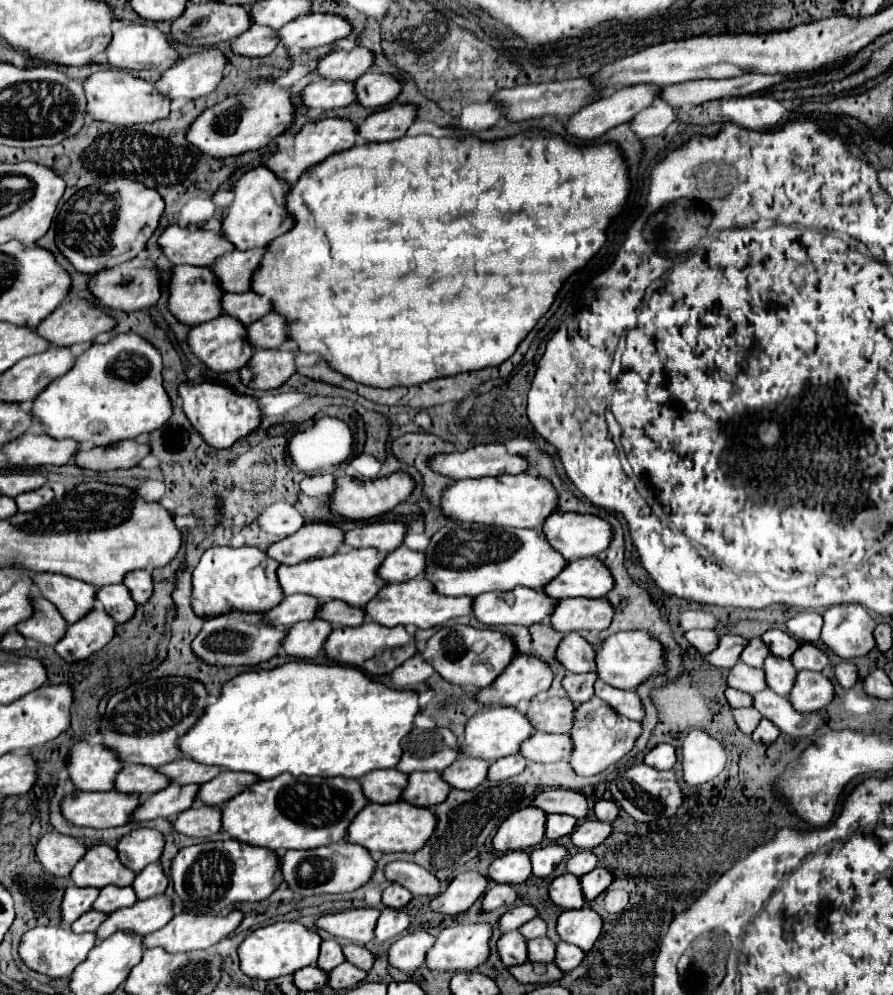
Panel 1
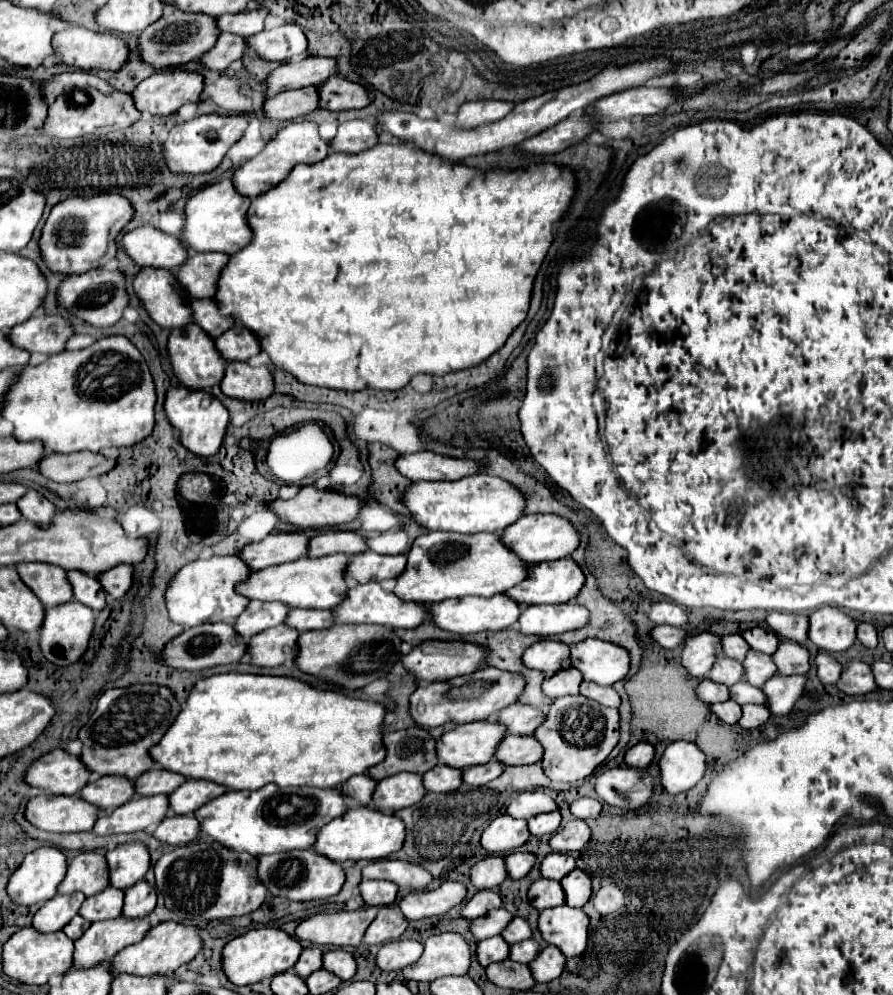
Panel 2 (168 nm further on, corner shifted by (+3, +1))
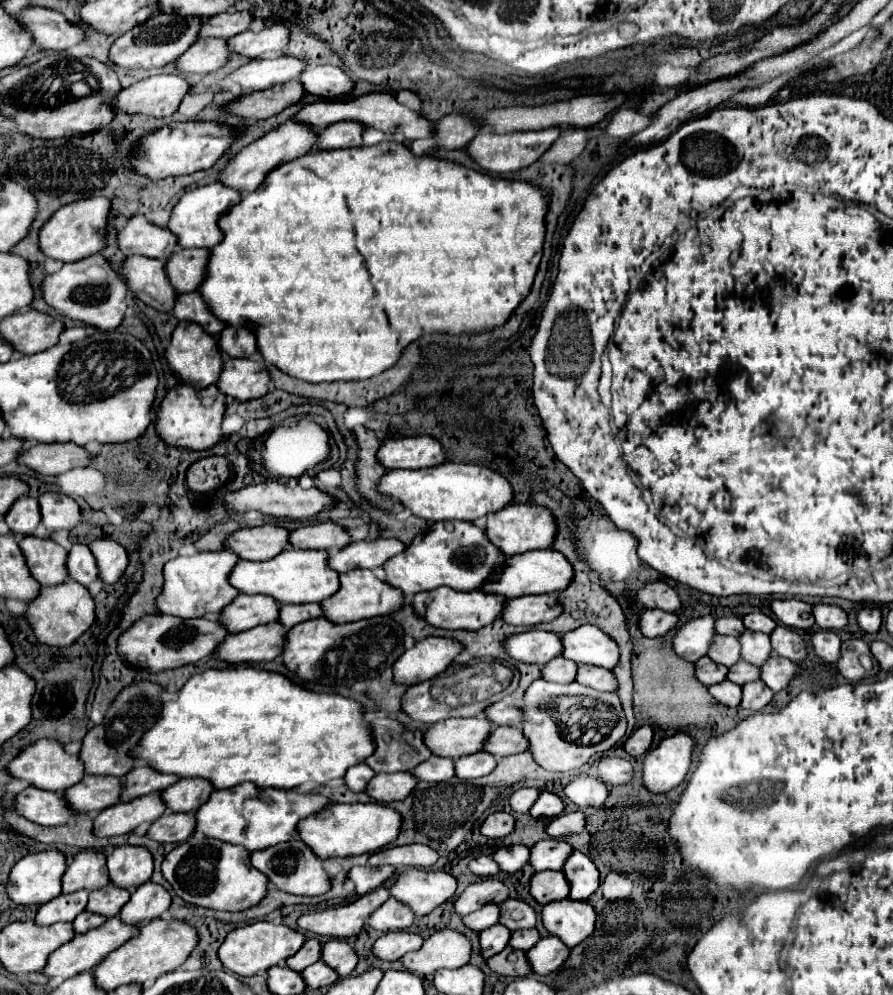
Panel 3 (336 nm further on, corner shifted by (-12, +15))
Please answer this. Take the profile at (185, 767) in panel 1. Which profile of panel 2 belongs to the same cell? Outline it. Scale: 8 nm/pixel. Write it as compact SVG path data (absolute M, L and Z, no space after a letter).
M153 768L147 770L145 774L141 774L135 782L135 794L137 796L155 796L155 794L171 794L175 788L179 788L185 782L183 776L161 770L161 768Z

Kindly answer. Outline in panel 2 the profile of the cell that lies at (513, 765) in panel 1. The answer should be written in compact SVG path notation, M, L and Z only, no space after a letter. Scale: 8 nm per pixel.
M491 760L481 766L469 766L463 770L463 782L469 786L485 786L487 782L501 776L503 766L497 760Z

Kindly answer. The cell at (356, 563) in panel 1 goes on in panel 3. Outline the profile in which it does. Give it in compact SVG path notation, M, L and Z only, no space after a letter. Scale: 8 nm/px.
M288 548L286 552L264 562L240 560L232 570L232 586L244 594L270 594L280 604L304 604L322 602L340 588L340 574L328 566L328 552Z

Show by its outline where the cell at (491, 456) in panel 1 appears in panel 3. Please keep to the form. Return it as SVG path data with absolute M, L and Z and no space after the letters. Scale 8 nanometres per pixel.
M432 436L388 438L378 450L378 460L386 468L432 468L446 462L444 446Z

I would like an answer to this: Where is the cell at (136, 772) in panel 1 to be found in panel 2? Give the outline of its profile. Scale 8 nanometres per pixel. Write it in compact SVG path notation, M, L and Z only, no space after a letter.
M101 776L87 782L79 790L81 800L97 806L103 812L111 812L123 806L125 802L129 802L133 794L135 794L133 782L123 776Z

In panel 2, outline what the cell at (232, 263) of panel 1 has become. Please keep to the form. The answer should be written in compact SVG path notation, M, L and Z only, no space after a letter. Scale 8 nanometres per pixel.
M207 252L207 254L191 254L185 264L177 270L175 278L189 294L189 298L213 298L217 288L217 276L227 262L227 254Z

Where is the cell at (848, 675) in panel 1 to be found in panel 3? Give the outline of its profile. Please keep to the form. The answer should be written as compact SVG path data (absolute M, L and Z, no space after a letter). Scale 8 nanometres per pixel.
M820 630L812 636L812 644L816 654L826 662L838 662L840 660L840 638L830 630Z

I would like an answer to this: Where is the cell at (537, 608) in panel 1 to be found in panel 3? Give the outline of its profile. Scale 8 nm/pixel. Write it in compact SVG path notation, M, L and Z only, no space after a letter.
M436 588L432 592L420 592L412 598L412 606L418 616L428 620L428 624L436 628L446 628L446 630L480 630L492 620L500 618L504 612L504 604L508 598L500 594L490 594L490 592L480 592L480 590L470 590L470 592L458 592L452 588Z

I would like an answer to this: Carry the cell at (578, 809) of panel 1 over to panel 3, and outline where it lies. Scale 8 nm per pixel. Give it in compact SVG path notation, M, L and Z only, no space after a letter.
M520 788L516 792L512 792L510 796L510 806L514 812L518 814L524 814L524 812L530 812L532 804L536 802L536 798L540 796L540 788Z

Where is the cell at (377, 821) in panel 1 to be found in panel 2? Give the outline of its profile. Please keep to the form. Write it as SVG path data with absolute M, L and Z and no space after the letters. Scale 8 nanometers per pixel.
M359 806L355 810L347 810L341 818L335 818L333 822L325 824L317 832L317 842L313 844L313 850L317 854L343 864L343 862L359 862L359 860L379 860L387 858L389 854L401 850L405 842L405 824L401 818L397 818L393 812L381 812L371 810L365 806Z

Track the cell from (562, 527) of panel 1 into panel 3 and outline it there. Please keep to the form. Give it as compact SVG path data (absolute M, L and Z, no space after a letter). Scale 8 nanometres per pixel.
M510 504L508 508L488 516L486 532L488 532L488 538L506 556L516 556L520 552L550 548L552 542L556 540L558 528L556 528L556 522L554 522L554 516L552 516L550 508L546 508L546 506L532 506L532 504Z

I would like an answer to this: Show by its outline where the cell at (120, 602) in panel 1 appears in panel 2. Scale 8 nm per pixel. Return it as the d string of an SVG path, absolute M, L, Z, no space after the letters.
M71 570L67 574L69 574L69 584L73 586L73 596L77 602L89 606L95 612L105 608L107 592L101 588L97 578L87 576L85 572L79 572L79 570Z

